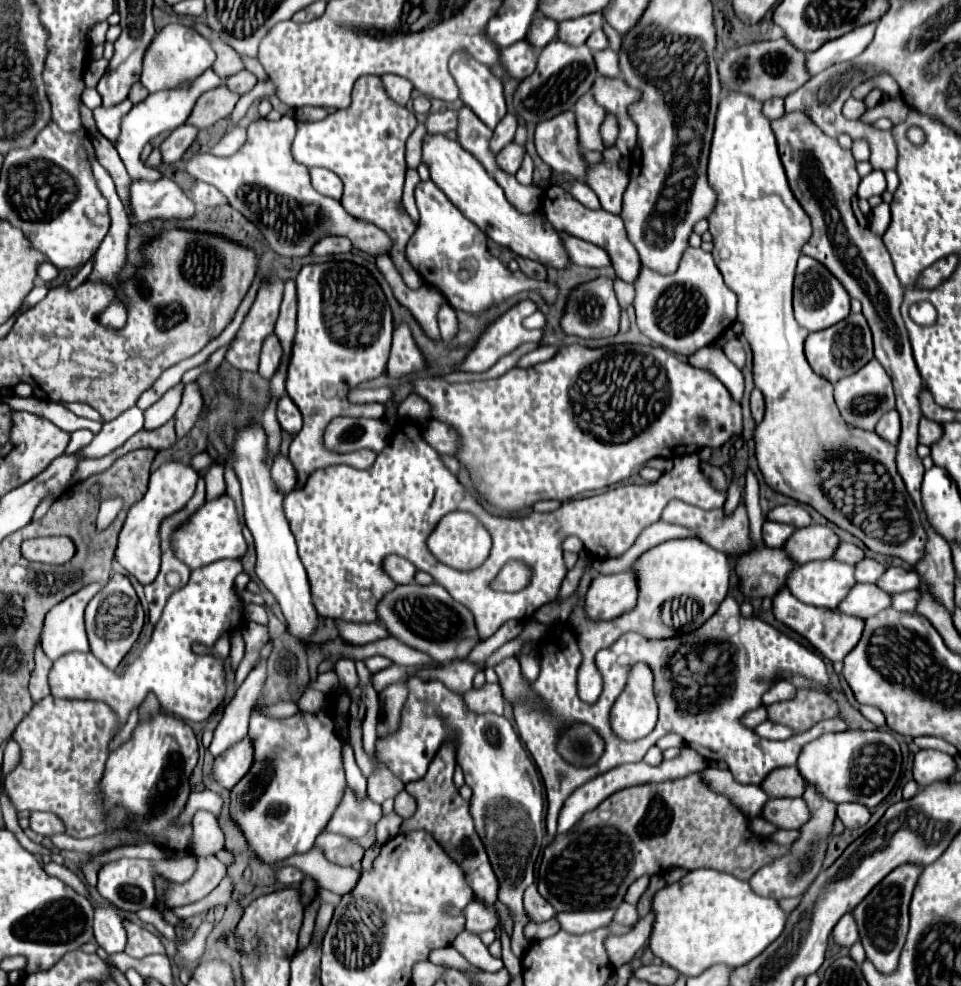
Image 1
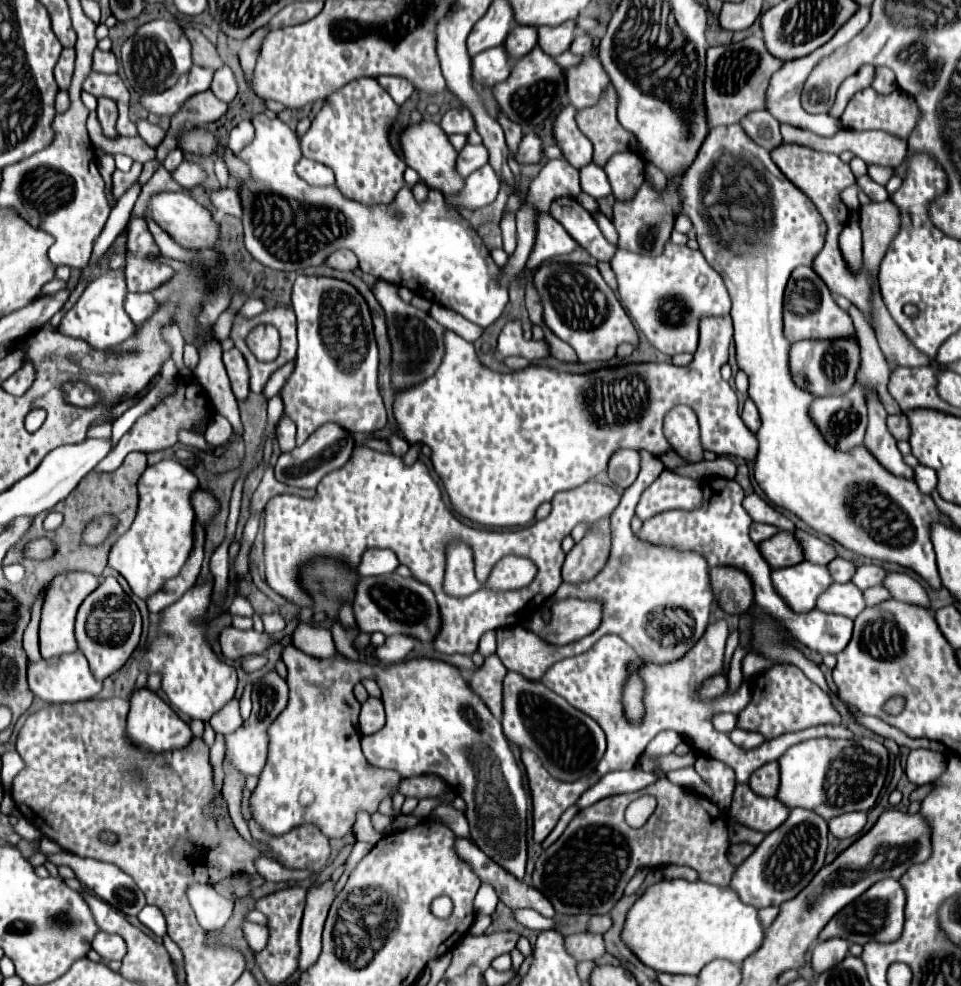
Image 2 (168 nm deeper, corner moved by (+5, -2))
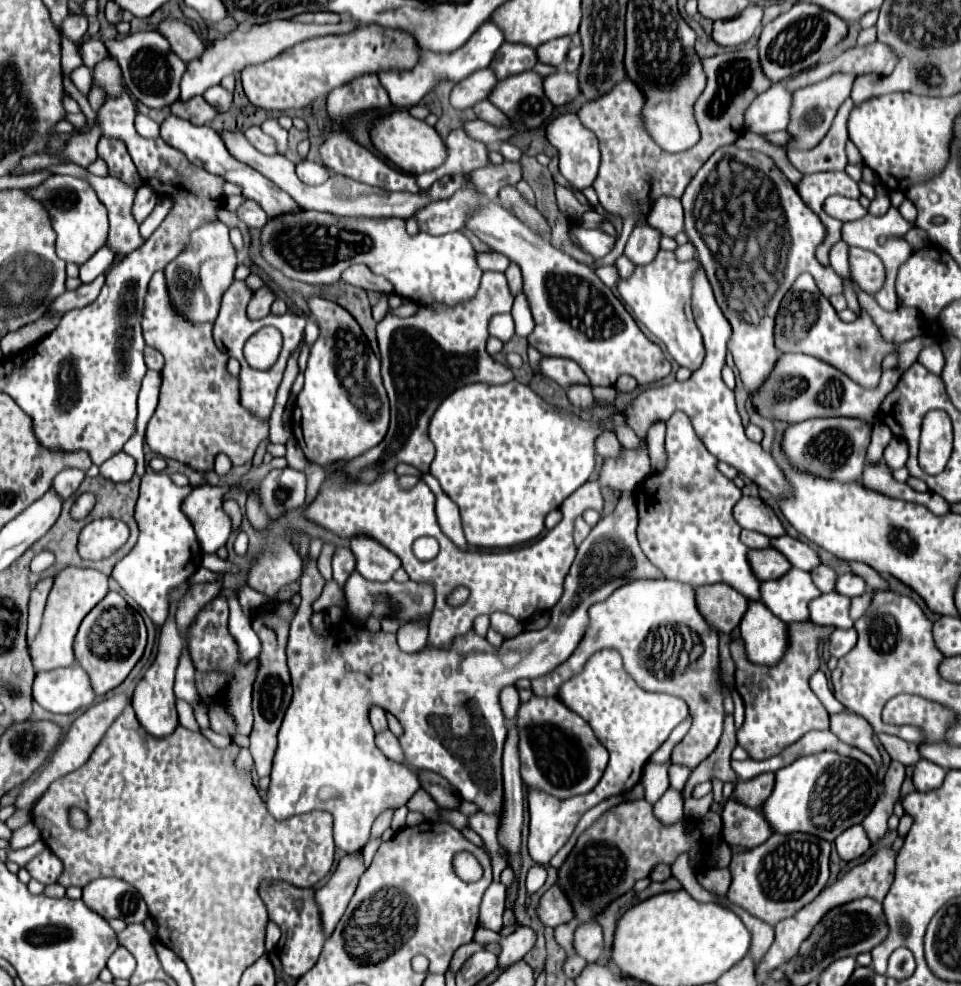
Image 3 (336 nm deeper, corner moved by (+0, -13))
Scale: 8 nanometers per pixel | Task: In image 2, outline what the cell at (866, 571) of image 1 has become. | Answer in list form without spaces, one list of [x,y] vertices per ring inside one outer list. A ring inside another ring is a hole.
[[[835,558],[833,562],[829,562],[829,572],[833,576],[835,582],[851,582],[851,572],[855,572],[855,564],[849,562],[849,560],[843,560],[843,558]]]

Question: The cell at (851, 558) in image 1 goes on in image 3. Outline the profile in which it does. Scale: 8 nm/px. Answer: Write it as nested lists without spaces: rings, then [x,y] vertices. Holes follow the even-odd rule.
[[[790,535],[774,537],[772,539],[772,549],[780,551],[790,561],[792,567],[798,567],[802,571],[810,571],[810,569],[820,565],[818,555],[806,543],[798,541],[798,539],[792,539]]]

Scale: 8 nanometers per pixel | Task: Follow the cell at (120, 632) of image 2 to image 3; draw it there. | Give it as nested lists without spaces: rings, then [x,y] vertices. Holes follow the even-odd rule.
[[[110,591],[80,623],[74,639],[74,655],[80,667],[88,673],[96,695],[104,695],[118,687],[132,667],[138,663],[146,647],[146,627],[142,615],[134,611],[120,593]]]

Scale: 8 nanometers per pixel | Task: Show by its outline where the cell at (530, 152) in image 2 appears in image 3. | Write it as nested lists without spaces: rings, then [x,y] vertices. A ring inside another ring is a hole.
[[[506,161],[504,165],[490,163],[482,169],[472,171],[470,175],[472,175],[470,187],[480,187],[480,191],[484,191],[484,195],[488,195],[490,201],[496,199],[496,195],[500,193],[500,187],[516,185],[522,179],[520,163],[512,163],[512,161]]]

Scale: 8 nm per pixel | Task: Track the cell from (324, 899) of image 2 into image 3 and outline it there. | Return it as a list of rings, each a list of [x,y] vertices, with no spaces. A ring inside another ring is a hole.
[[[362,853],[360,855],[344,855],[336,867],[336,871],[332,873],[330,881],[316,891],[316,903],[320,905],[322,911],[322,925],[324,925],[324,933],[330,935],[336,927],[336,923],[340,921],[340,917],[344,915],[360,875],[366,871],[364,867],[364,859]]]

